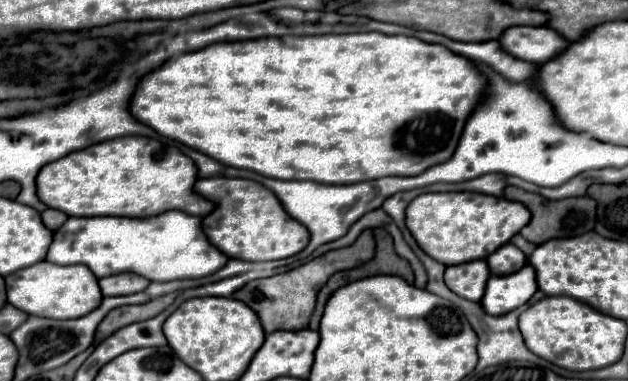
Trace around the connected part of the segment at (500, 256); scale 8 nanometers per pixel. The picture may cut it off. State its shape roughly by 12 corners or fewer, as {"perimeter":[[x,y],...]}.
{"perimeter":[[513,243],[499,247],[487,263],[493,275],[511,275],[527,263]]}

